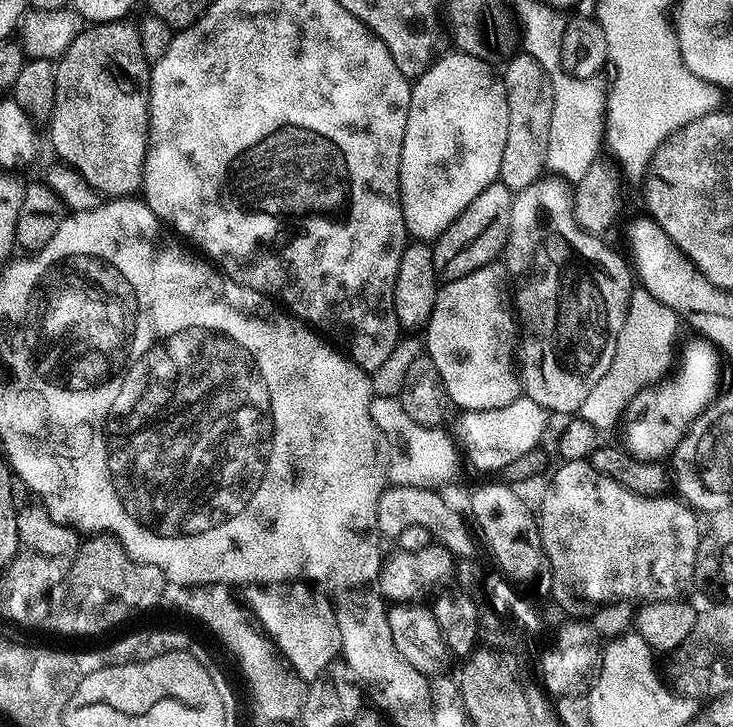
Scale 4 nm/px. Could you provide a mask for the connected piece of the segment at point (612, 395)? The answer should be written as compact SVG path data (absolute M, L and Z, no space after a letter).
M637 287L628 303L622 330L618 330L614 362L610 362L610 370L602 374L598 386L594 386L594 390L590 390L586 397L586 402L582 402L579 419L586 421L600 434L610 431L615 424L617 427L628 411L628 403L644 389L660 383L669 375L678 352L676 335L680 332L680 323L681 317L673 308L654 298L647 288Z

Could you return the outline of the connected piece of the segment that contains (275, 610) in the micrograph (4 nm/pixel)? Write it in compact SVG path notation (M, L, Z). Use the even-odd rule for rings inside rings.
M311 583L250 584L243 592L242 603L252 620L263 629L301 680L311 682L323 676L341 655L338 618L332 601Z

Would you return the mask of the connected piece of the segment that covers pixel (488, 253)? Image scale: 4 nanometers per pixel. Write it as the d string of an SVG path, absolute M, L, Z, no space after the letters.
M499 182L486 186L448 229L432 244L434 270L440 282L457 280L482 266L493 263L503 253L506 238L510 234L510 210L513 193L505 184Z

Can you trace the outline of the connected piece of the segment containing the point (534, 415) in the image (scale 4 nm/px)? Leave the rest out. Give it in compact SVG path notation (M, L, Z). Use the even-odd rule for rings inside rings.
M521 394L510 406L498 410L478 410L459 413L454 440L462 449L462 456L480 472L504 472L516 460L541 447L540 439L548 428L549 413L538 402Z

